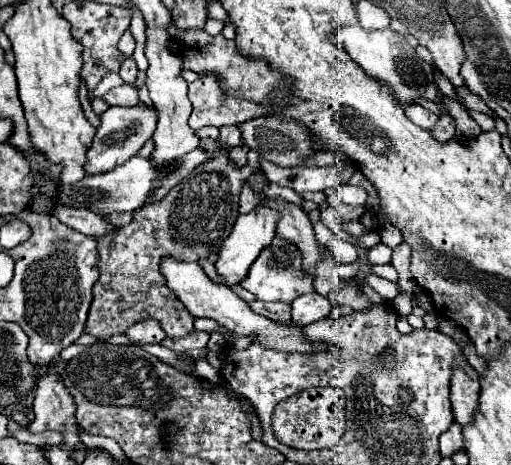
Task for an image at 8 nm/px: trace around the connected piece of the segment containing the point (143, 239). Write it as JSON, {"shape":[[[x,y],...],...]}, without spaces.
{"shape":[[[214,154],[204,166],[198,166],[198,168],[196,168],[192,174],[188,174],[180,184],[176,184],[176,186],[168,192],[168,196],[166,196],[162,202],[154,202],[154,206],[144,204],[140,210],[134,212],[134,218],[132,218],[130,224],[126,224],[126,226],[122,226],[122,228],[116,228],[114,232],[96,238],[96,242],[98,242],[98,256],[100,256],[100,262],[98,262],[100,278],[98,278],[98,282],[94,284],[94,290],[92,290],[92,292],[94,292],[94,300],[92,300],[92,306],[90,306],[90,312],[88,312],[86,332],[88,332],[88,334],[94,334],[94,336],[100,338],[100,340],[106,340],[106,338],[110,338],[112,334],[124,334],[124,330],[126,330],[128,326],[136,324],[136,322],[142,322],[142,320],[152,318],[152,320],[158,320],[158,322],[160,322],[162,330],[166,332],[166,338],[184,338],[184,336],[192,334],[194,328],[188,328],[188,310],[184,310],[184,304],[168,290],[168,284],[164,282],[164,276],[162,276],[162,272],[160,272],[160,262],[162,262],[166,256],[170,256],[170,258],[180,258],[180,262],[192,262],[192,260],[196,262],[196,260],[200,260],[200,258],[208,258],[212,252],[220,250],[220,242],[224,242],[224,238],[228,238],[228,234],[230,234],[230,230],[232,230],[232,226],[234,226],[234,222],[236,222],[236,218],[238,218],[238,206],[240,206],[238,196],[240,196],[240,190],[242,190],[246,178],[248,178],[252,172],[254,172],[252,160],[250,160],[246,166],[242,166],[242,168],[232,168],[230,162],[228,162],[228,158],[226,158],[224,154]]]}

